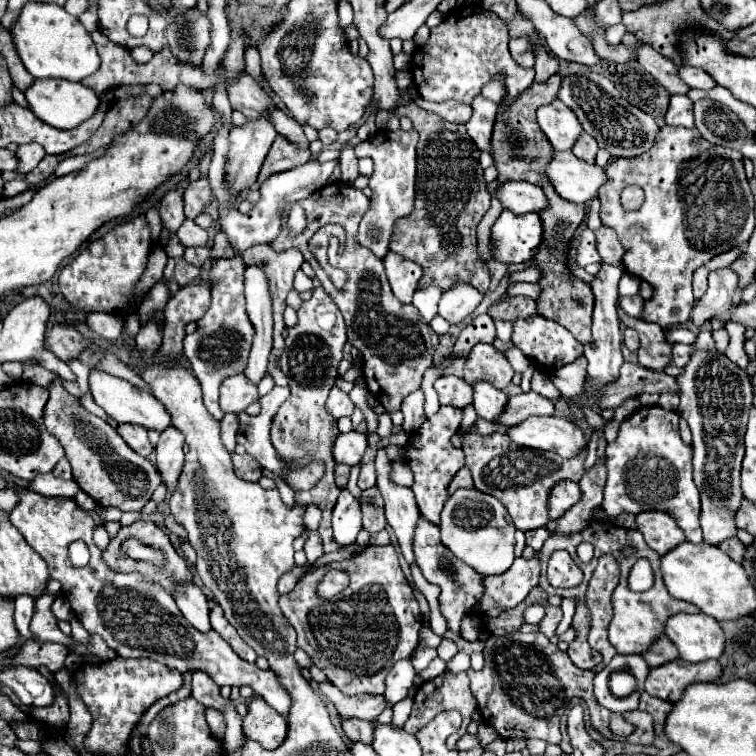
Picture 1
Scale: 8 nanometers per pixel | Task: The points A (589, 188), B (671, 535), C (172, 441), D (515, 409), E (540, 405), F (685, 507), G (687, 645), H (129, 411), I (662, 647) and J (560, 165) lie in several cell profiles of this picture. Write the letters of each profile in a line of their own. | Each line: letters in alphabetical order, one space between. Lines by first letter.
A J
B
C
D E
F
G
H
I

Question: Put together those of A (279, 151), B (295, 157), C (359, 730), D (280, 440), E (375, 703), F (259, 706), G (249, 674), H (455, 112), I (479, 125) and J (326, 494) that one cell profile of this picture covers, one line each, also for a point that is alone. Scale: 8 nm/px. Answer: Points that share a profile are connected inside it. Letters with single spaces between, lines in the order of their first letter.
A B
C
D J
E
F
G
H
I

